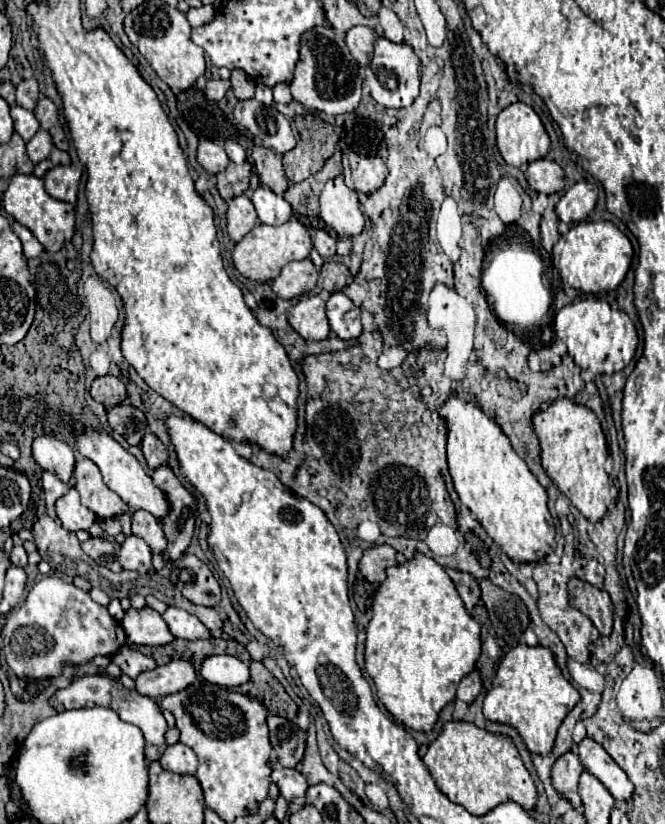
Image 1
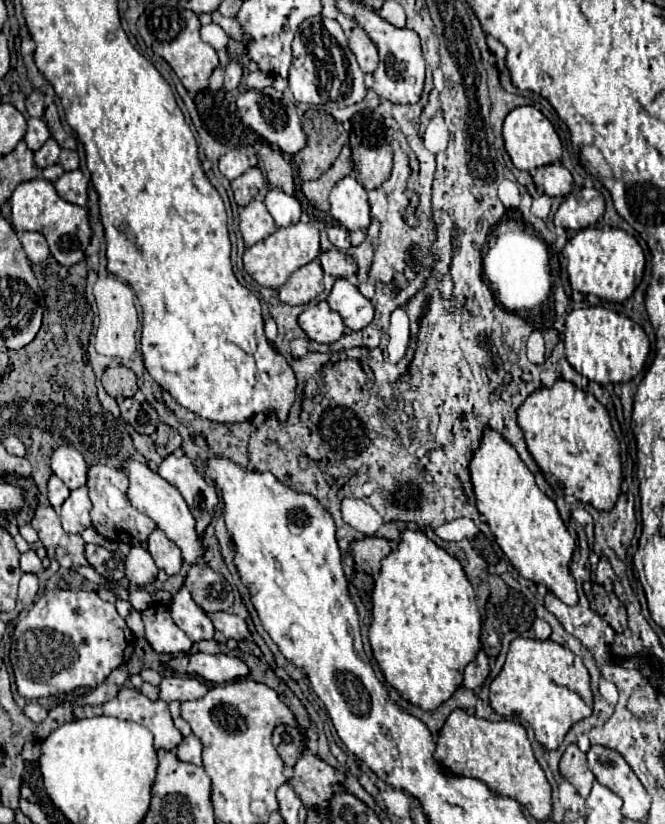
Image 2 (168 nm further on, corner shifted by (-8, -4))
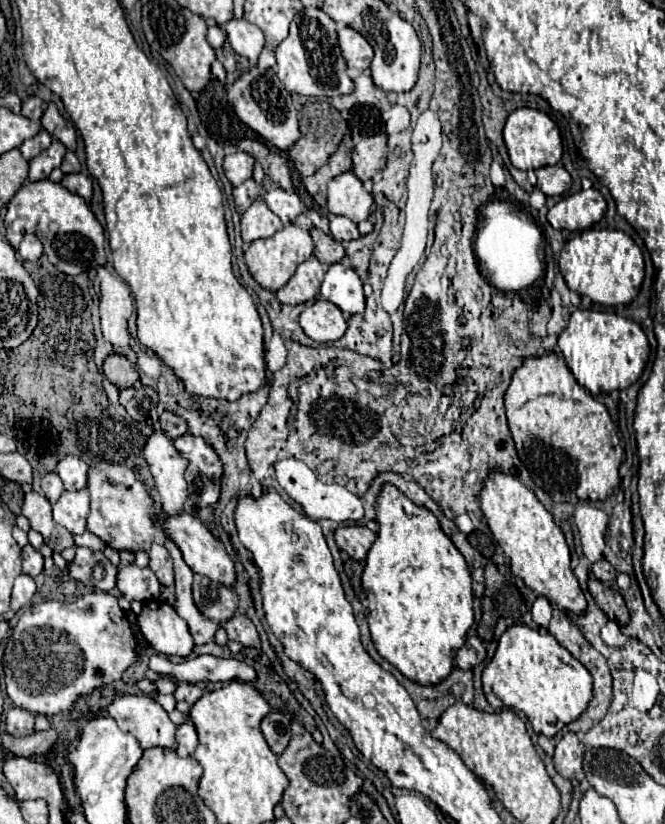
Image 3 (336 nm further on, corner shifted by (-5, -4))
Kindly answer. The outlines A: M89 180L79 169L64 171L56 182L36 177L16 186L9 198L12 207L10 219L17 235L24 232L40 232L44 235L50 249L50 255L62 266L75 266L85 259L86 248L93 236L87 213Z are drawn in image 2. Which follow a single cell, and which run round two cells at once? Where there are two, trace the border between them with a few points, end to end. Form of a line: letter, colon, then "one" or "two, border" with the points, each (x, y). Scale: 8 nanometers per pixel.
A: two, border (53, 182), (55, 191), (63, 199), (84, 207)

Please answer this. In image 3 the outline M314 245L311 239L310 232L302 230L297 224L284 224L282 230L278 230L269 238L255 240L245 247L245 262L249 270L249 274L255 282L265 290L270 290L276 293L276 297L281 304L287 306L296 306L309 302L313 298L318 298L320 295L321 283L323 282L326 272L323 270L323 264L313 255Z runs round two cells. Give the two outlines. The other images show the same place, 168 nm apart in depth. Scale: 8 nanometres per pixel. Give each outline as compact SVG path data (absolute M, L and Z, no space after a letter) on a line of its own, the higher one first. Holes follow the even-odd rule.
M290 223L284 224L282 230L278 230L269 238L251 242L251 244L245 247L244 255L249 274L255 282L265 290L276 293L287 284L287 281L293 276L299 264L313 256L313 250L314 245L310 232L302 230L297 224Z
M314 255L299 264L287 284L276 292L278 301L287 306L296 306L318 298L326 274L323 266Z

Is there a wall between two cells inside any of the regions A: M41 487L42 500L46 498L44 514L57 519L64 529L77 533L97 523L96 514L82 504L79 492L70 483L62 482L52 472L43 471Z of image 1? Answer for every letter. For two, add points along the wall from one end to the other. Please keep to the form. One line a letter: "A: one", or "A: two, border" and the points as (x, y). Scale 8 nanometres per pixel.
A: two, border (70, 484), (67, 492), (54, 504), (57, 518)

